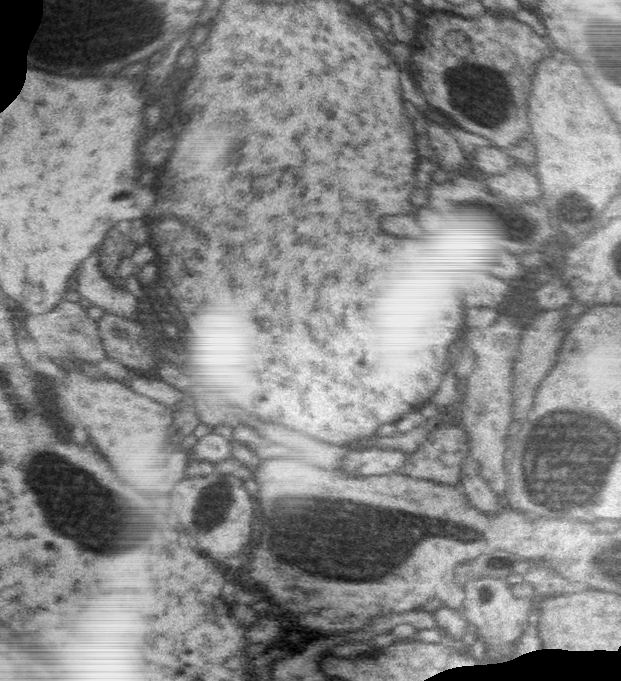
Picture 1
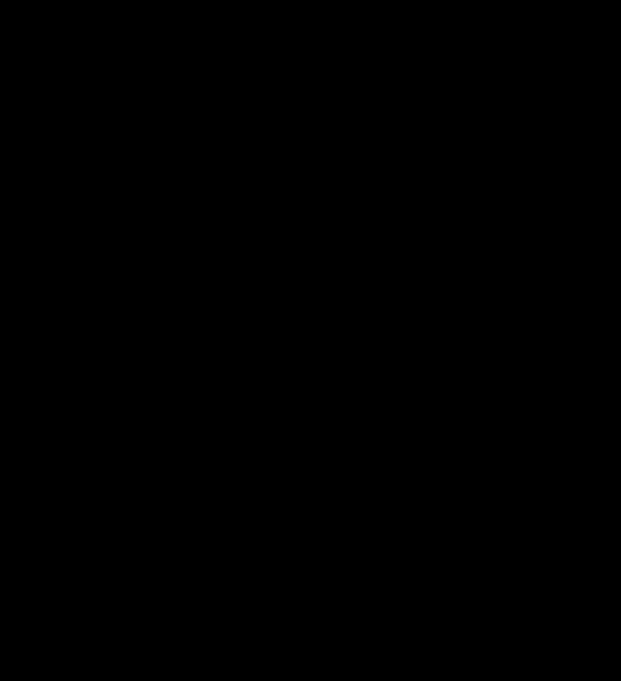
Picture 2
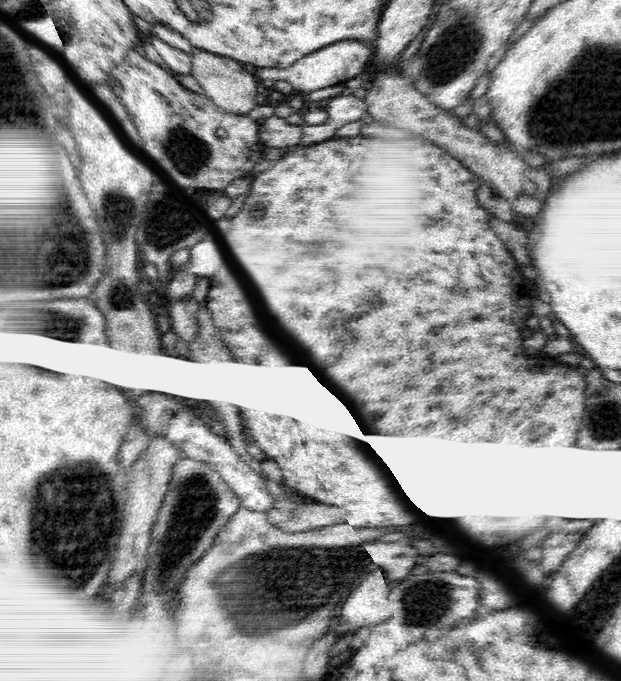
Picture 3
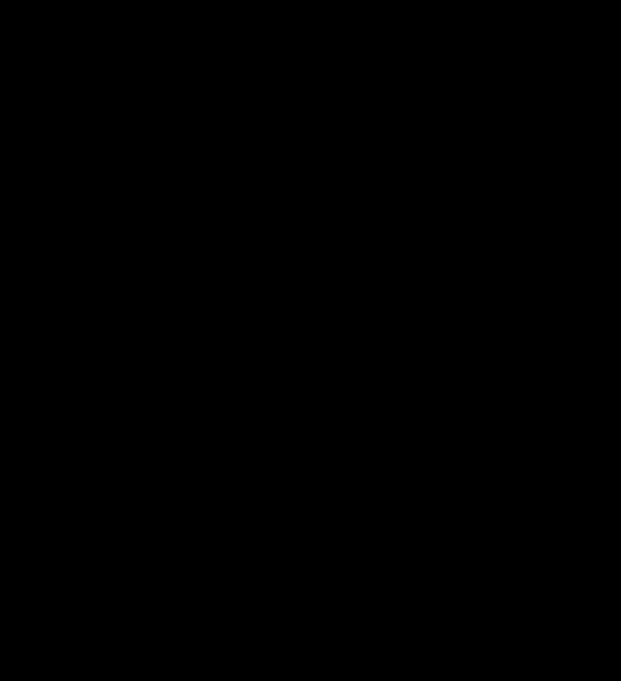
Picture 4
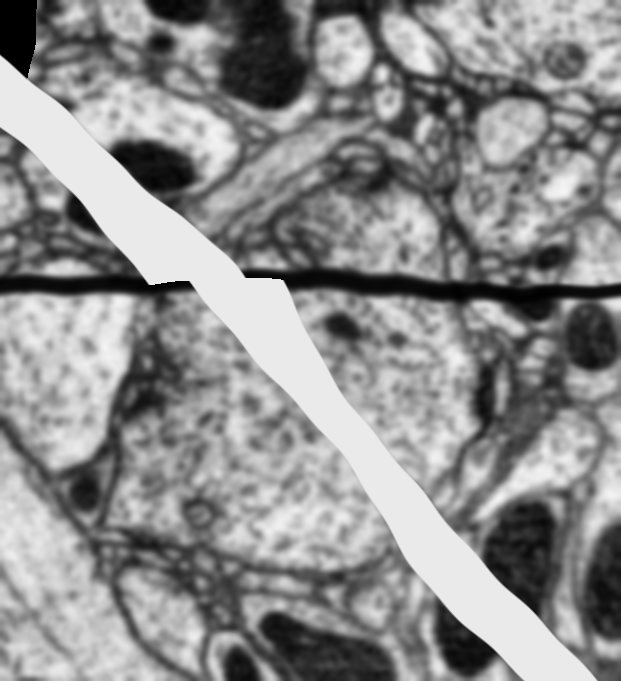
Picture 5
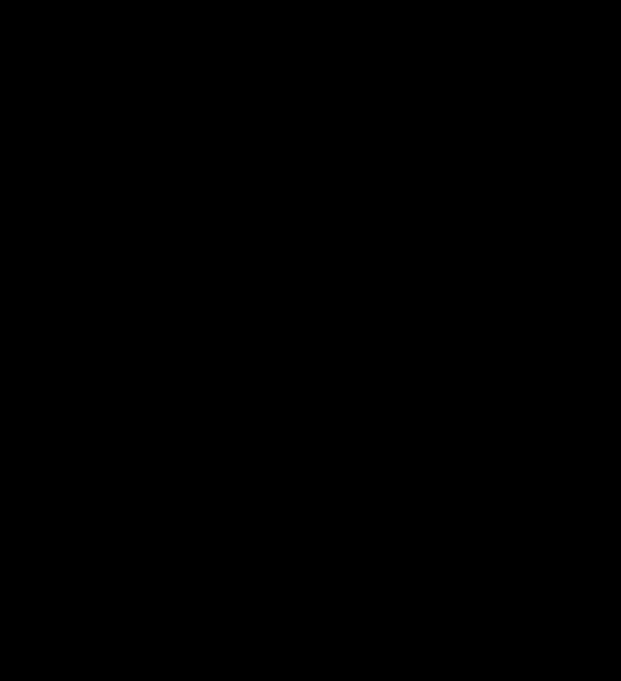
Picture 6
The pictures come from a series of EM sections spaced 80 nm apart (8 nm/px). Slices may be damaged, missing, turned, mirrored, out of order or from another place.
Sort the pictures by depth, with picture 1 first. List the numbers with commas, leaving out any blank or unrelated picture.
1, 3, 5

